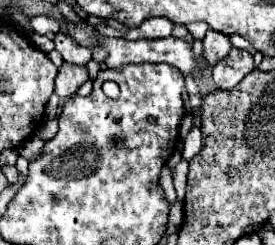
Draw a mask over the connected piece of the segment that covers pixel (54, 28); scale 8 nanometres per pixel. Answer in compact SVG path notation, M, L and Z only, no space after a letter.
M36 16L30 21L30 28L35 33L45 35L47 32L59 33L61 32L60 20L54 19L49 16Z

